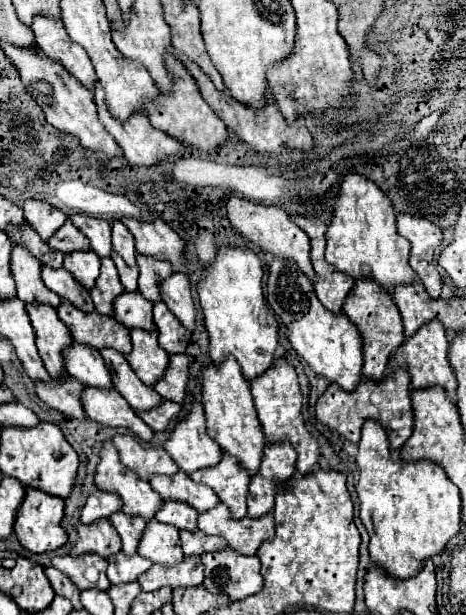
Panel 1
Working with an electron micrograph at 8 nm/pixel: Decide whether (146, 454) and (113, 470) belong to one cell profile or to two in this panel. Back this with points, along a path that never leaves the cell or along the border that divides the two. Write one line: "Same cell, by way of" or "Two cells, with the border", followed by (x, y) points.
Two cells, with the border (112, 441), (118, 449), (121, 463), (126, 468), (132, 469), (141, 479), (149, 480)

